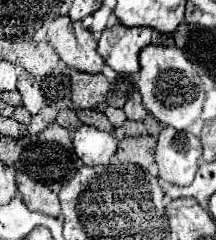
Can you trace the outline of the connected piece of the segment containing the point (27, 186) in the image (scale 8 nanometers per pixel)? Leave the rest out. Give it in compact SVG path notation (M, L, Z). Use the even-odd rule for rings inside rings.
M17 172L17 190L21 192L21 198L29 210L43 212L55 218L59 216L61 208L57 202L57 194L53 194L47 184L29 178L25 172Z

